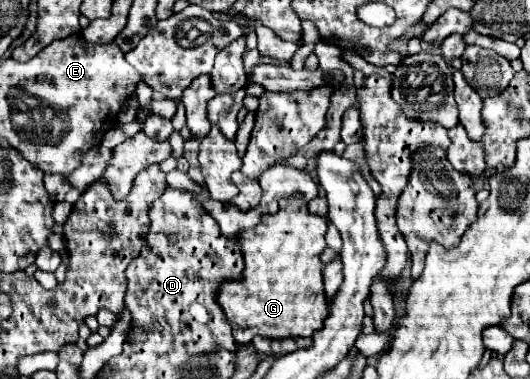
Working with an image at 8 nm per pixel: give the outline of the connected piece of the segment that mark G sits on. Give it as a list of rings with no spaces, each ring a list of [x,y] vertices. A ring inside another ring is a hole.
[[[301,195],[287,199],[286,209],[279,209],[275,215],[263,217],[255,229],[245,229],[239,233],[239,247],[245,259],[245,269],[239,281],[223,281],[217,291],[217,301],[233,329],[233,339],[237,345],[249,345],[255,335],[267,339],[287,339],[287,337],[311,337],[315,329],[321,329],[329,305],[323,291],[323,263],[319,259],[325,249],[325,231],[327,219],[311,215]]]

